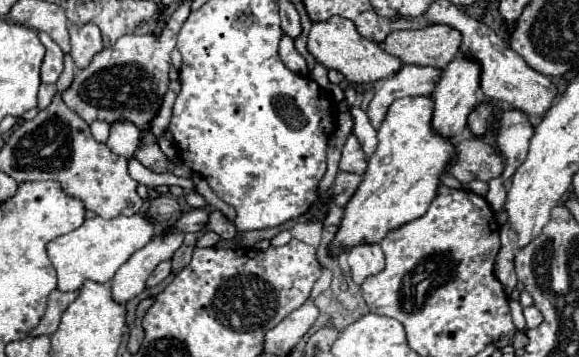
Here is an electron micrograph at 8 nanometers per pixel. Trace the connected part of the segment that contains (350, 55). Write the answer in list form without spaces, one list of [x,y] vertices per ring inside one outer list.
[[[332,16],[330,20],[312,24],[312,30],[308,34],[308,52],[328,70],[338,70],[340,74],[344,74],[344,78],[352,84],[376,82],[396,74],[402,68],[400,58],[386,54],[378,44],[362,38],[350,20],[340,16]]]

